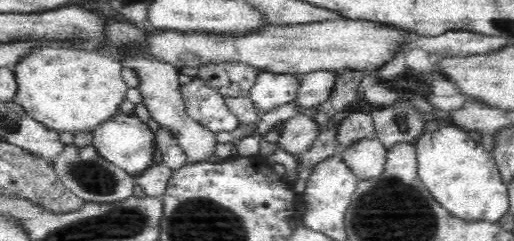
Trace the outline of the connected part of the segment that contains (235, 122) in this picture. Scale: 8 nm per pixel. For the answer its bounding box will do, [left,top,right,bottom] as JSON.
[179,77,240,133]

